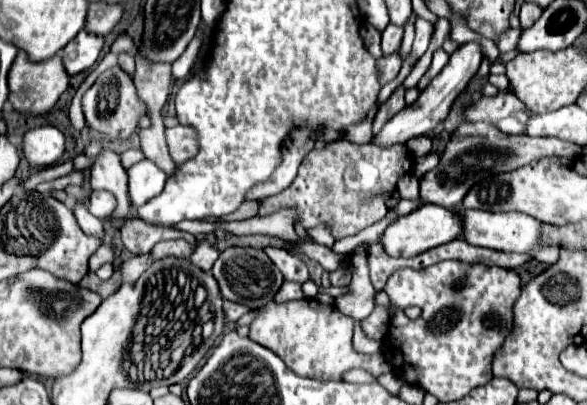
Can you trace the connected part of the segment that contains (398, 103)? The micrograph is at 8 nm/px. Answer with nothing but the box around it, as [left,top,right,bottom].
[373,85,407,133]

